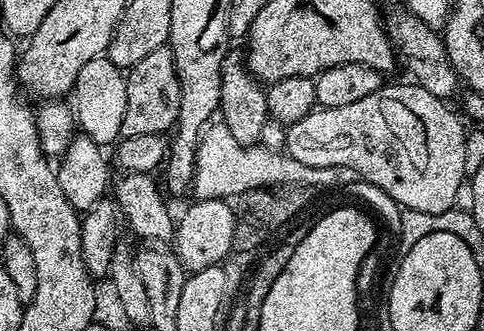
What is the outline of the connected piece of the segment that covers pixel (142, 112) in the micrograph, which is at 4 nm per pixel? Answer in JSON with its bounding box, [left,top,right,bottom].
[120,45,182,137]

